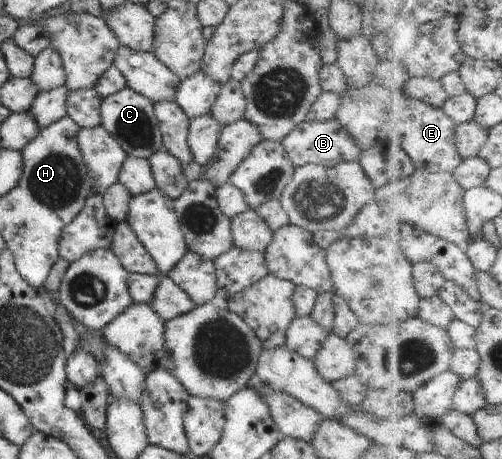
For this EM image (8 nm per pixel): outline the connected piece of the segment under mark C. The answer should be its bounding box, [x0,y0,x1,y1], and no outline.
[100,87,164,160]

